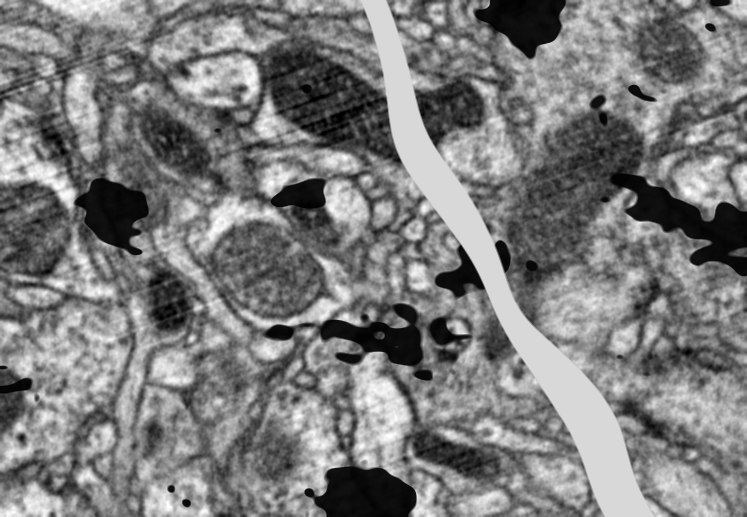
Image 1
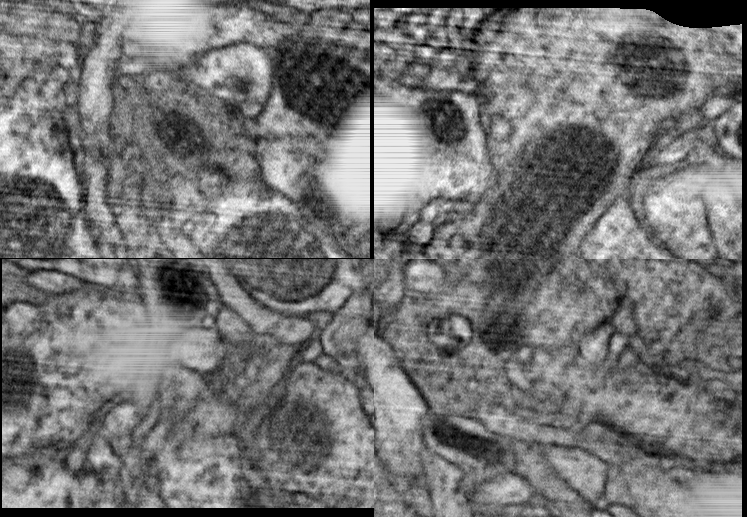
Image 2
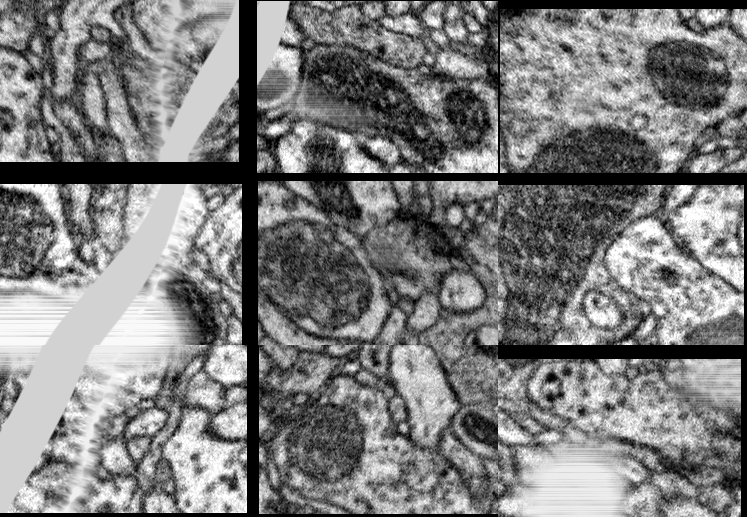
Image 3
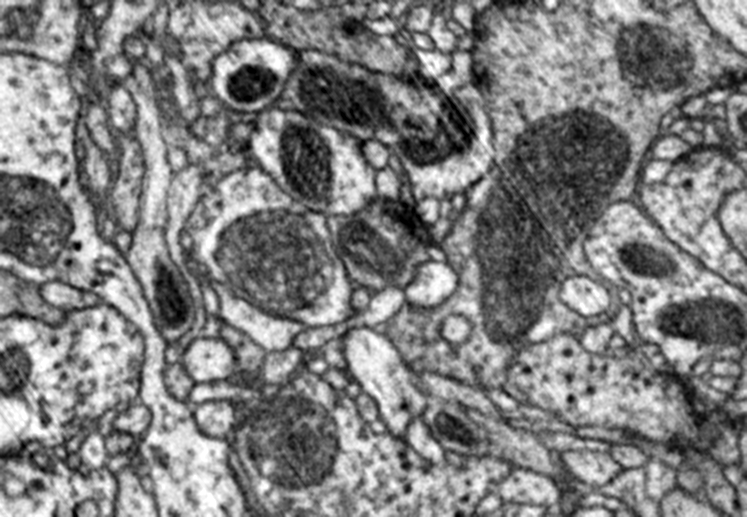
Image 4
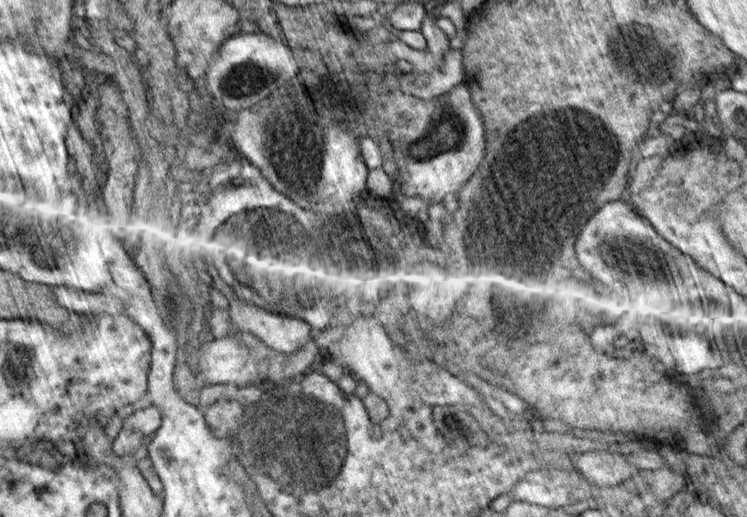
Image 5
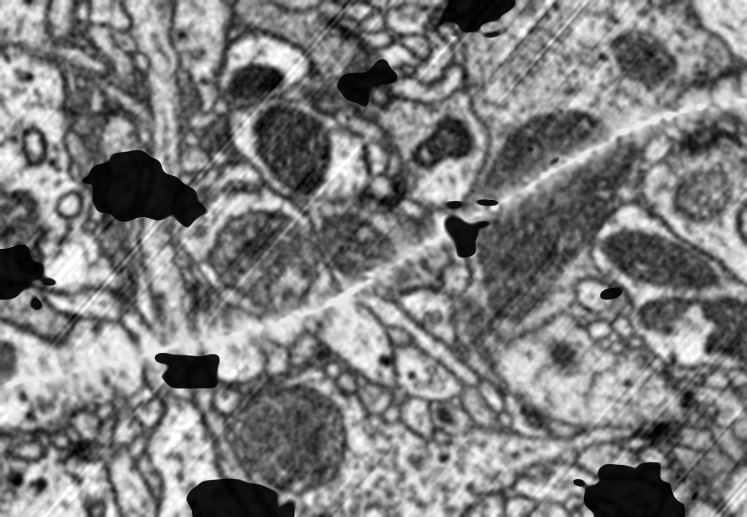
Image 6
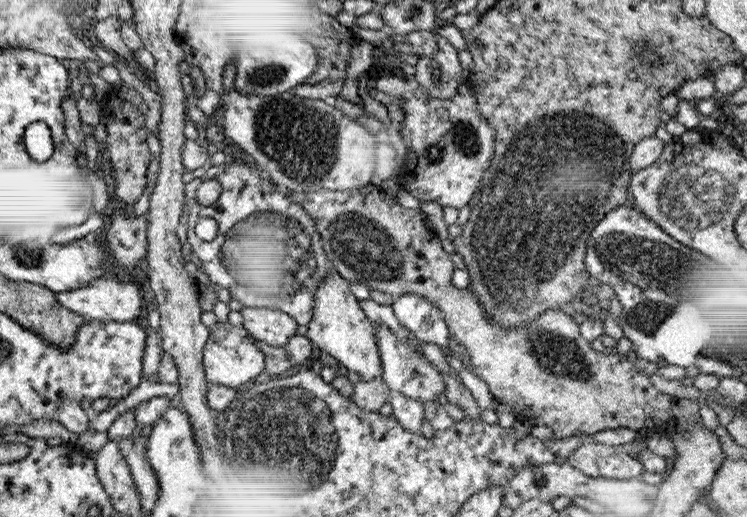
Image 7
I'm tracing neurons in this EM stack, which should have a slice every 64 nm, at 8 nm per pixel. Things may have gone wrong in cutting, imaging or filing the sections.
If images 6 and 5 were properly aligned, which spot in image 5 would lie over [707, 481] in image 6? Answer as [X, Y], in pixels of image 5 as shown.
[710, 485]

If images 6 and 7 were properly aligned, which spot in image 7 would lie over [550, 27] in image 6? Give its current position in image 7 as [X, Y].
[556, 25]

